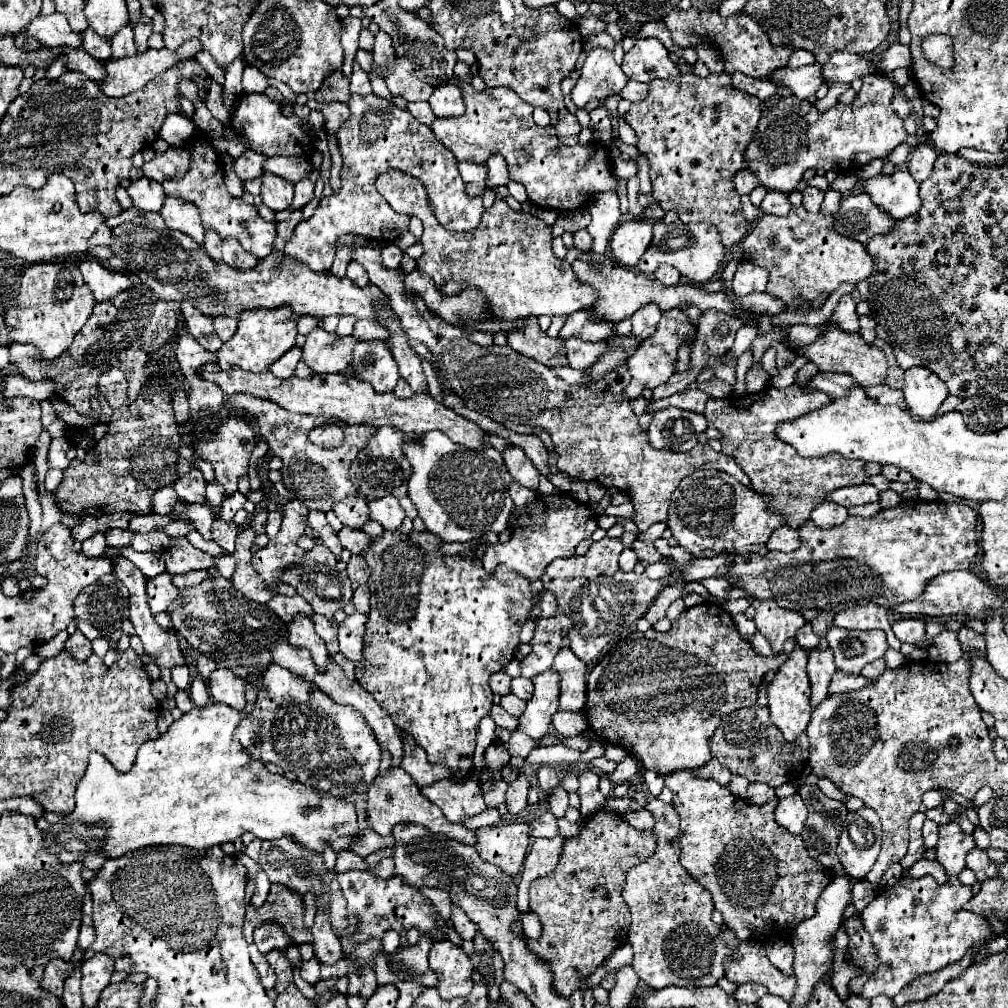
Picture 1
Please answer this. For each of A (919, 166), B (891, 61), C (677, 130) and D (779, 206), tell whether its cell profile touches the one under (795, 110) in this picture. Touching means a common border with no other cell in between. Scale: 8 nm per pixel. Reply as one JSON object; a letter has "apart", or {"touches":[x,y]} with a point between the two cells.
{"A":{"touches":[918,145]},"B":{"touches":[882,74]},"C":{"touches":[751,138]},"D":{"touches":[779,190]}}

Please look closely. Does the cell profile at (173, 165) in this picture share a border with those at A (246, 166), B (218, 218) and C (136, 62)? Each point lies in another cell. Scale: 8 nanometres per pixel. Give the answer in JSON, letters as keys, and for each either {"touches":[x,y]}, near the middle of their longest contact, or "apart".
{"A":"apart","B":{"touches":[186,171]},"C":"apart"}

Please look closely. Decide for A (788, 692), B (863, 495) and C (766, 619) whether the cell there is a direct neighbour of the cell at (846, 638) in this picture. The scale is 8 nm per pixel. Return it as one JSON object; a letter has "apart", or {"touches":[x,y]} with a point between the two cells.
{"A":"apart","B":"apart","C":"apart"}

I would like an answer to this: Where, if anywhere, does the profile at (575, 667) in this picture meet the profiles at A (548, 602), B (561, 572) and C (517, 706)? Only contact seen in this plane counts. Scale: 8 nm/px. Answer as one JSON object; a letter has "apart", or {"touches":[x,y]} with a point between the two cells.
{"A":"apart","B":{"touches":[572,652]},"C":"apart"}

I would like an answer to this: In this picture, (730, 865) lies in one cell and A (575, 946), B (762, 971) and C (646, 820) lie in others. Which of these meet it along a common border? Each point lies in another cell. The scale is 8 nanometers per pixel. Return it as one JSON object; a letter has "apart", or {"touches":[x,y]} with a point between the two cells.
{"A":"apart","B":{"touches":[752,939]},"C":"apart"}

